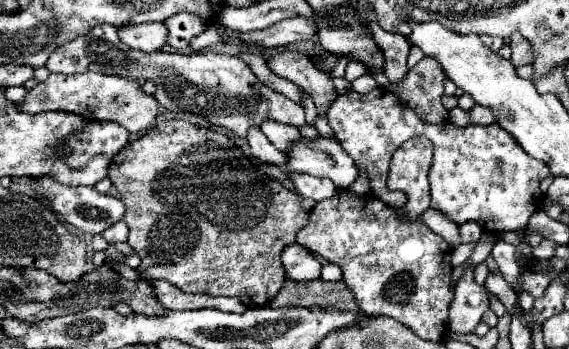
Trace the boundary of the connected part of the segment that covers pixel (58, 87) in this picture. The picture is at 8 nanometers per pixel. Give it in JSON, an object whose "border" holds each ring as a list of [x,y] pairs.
{"border":[[[84,72],[84,74],[50,74],[48,80],[40,82],[36,88],[30,90],[26,100],[18,104],[20,110],[36,114],[46,110],[62,110],[82,116],[84,120],[100,120],[100,122],[118,122],[128,132],[138,134],[156,124],[158,116],[158,102],[154,94],[146,94],[138,80],[108,76],[98,72]]]}

